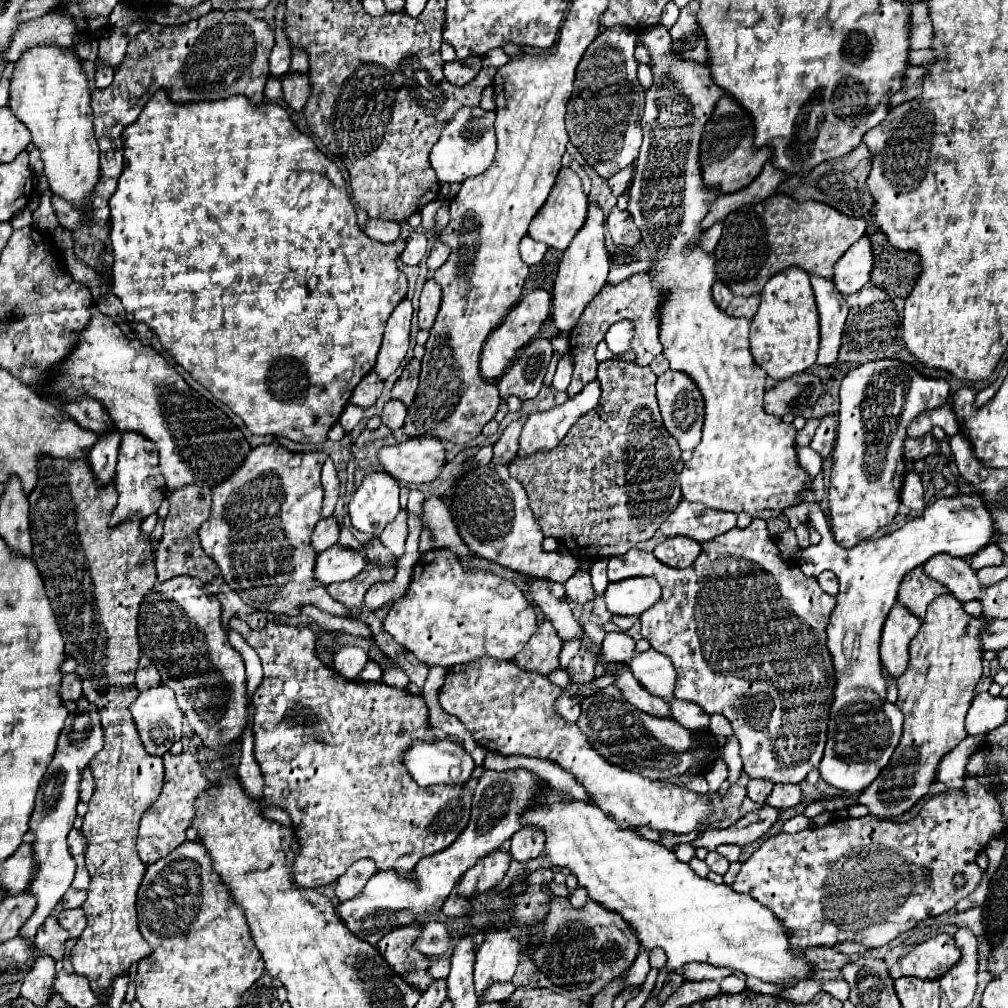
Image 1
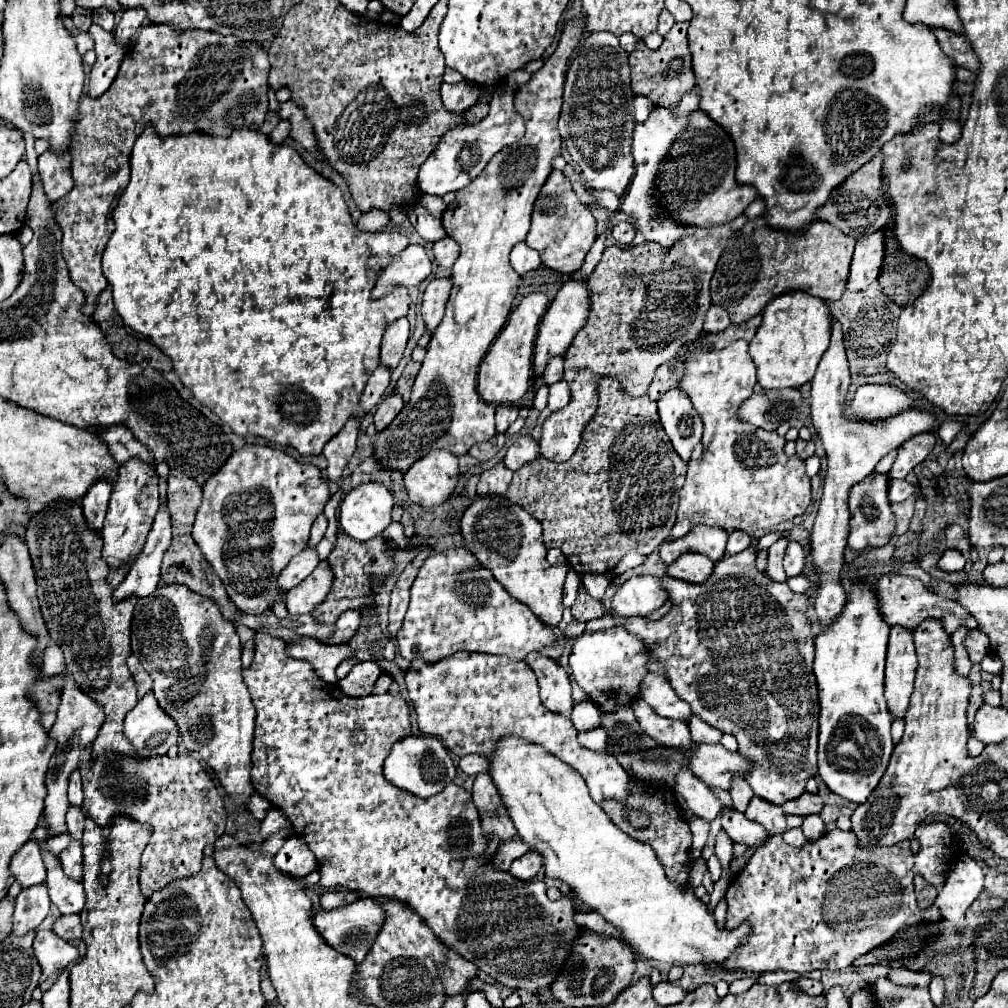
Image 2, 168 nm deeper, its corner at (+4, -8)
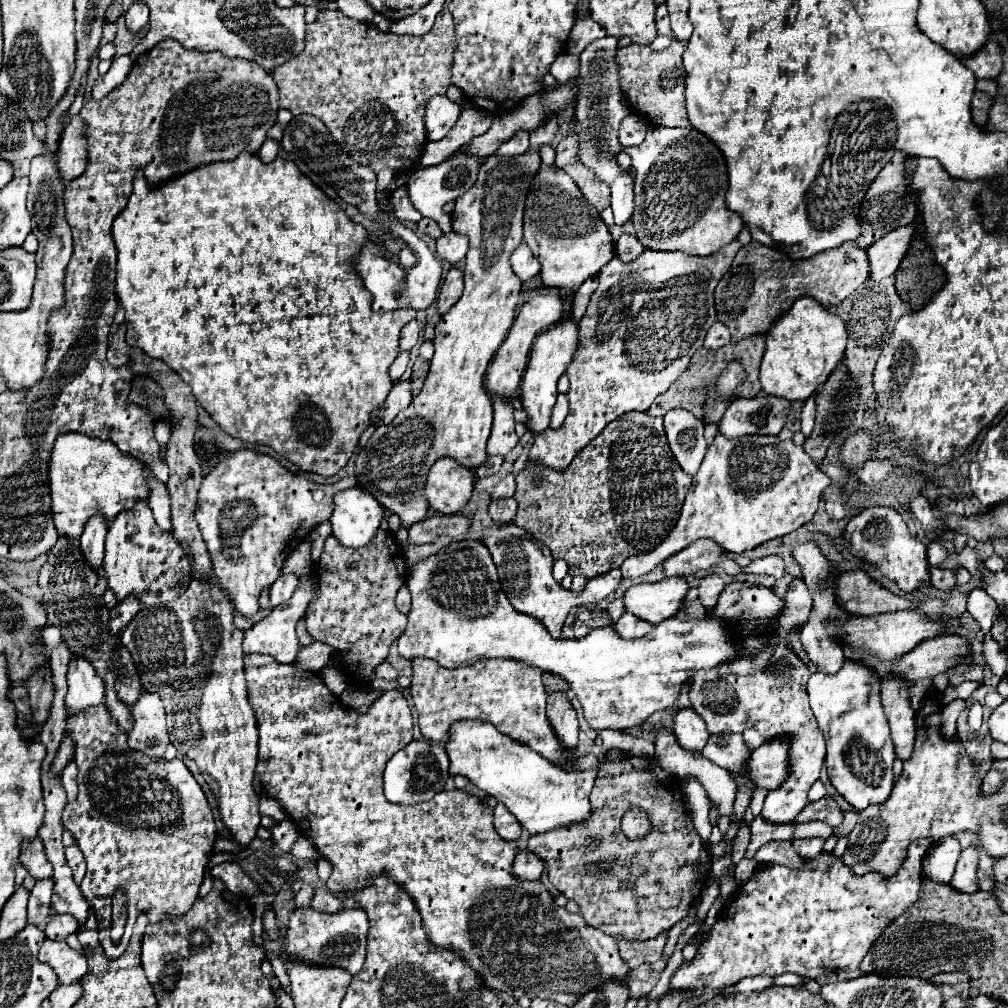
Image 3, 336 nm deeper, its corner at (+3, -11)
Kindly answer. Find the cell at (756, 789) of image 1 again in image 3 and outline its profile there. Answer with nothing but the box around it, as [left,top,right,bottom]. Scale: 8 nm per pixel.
[744,817,794,859]

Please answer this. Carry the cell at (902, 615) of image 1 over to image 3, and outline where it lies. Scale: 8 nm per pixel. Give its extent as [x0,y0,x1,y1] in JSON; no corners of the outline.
[882,677,916,761]

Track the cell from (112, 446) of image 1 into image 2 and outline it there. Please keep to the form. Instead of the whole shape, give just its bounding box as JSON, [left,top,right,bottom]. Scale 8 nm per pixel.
[81,480,111,530]

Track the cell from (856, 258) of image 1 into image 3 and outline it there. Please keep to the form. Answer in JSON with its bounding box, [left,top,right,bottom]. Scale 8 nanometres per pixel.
[866,225,916,281]

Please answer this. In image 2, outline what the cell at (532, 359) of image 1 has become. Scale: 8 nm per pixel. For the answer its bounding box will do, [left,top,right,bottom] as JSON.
[495,404,519,432]

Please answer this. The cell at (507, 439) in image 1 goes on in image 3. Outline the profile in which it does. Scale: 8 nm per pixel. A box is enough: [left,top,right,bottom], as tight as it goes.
[490,499,516,525]

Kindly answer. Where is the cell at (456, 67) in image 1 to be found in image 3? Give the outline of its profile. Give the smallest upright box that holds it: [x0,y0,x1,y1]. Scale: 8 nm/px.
[424,95,462,141]

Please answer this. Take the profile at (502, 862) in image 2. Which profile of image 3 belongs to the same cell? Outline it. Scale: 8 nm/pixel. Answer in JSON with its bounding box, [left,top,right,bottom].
[534,755,712,941]

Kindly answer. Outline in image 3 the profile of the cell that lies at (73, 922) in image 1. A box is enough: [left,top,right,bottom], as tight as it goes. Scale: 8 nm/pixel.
[46,915,78,941]

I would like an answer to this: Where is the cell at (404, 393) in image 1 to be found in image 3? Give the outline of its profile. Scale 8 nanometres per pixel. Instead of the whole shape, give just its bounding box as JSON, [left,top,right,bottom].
[412,357,430,395]

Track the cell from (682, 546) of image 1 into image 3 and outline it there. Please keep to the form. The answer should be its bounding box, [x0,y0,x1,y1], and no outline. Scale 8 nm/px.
[698,575,724,611]

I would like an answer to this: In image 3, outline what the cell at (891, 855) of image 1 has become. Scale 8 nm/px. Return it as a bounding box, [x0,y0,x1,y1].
[668,839,930,1001]

